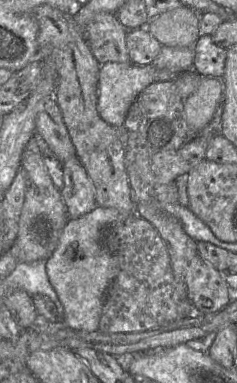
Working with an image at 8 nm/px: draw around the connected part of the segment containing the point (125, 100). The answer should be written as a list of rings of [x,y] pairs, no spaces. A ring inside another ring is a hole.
[[[116,62],[102,64],[98,74],[97,111],[106,123],[120,128],[131,104],[142,90],[155,82],[174,81],[178,75],[158,69],[152,63],[148,65]]]

